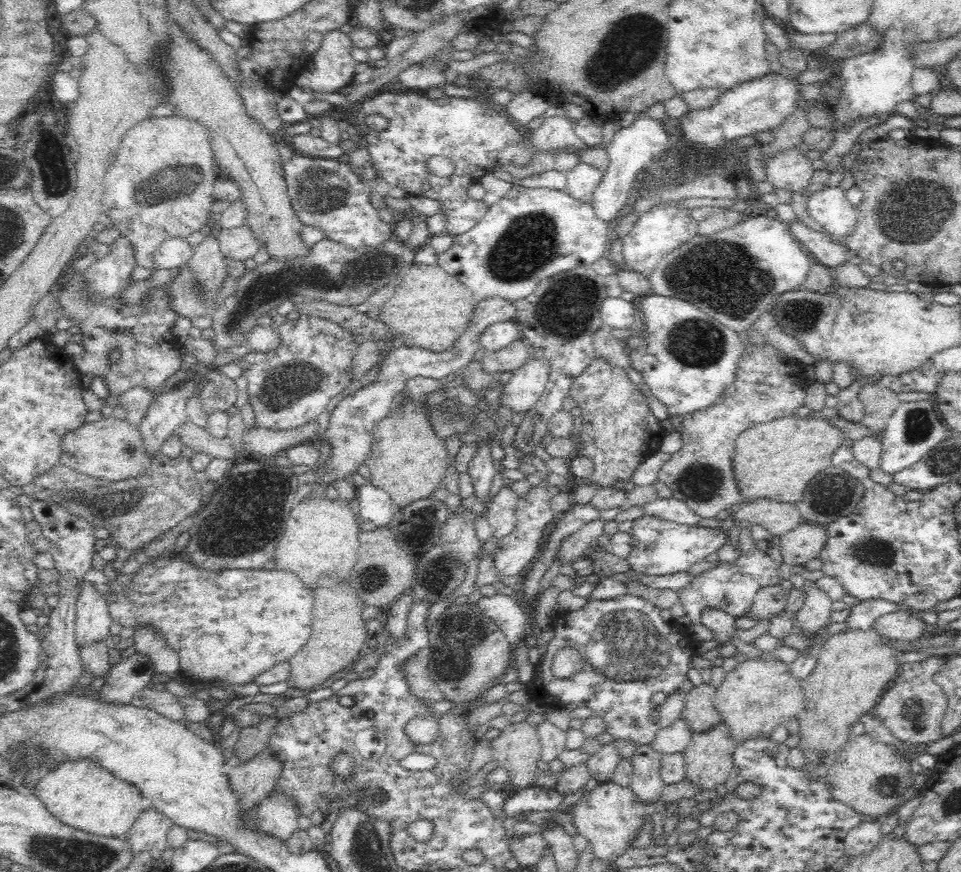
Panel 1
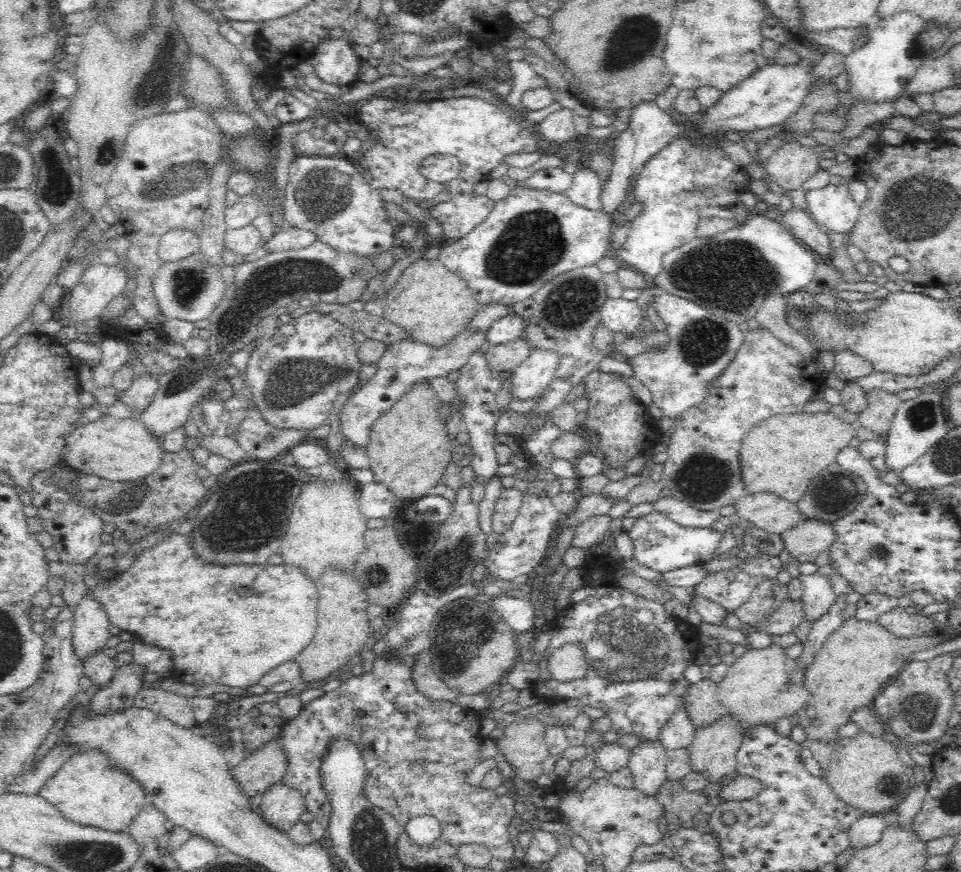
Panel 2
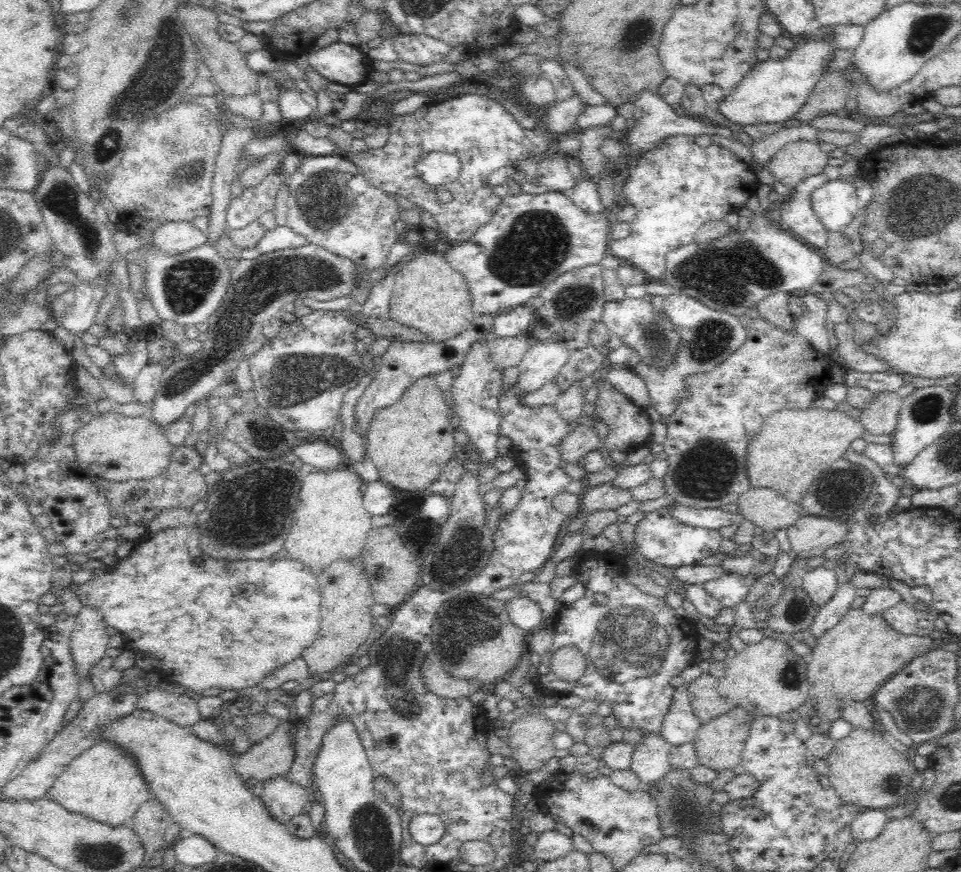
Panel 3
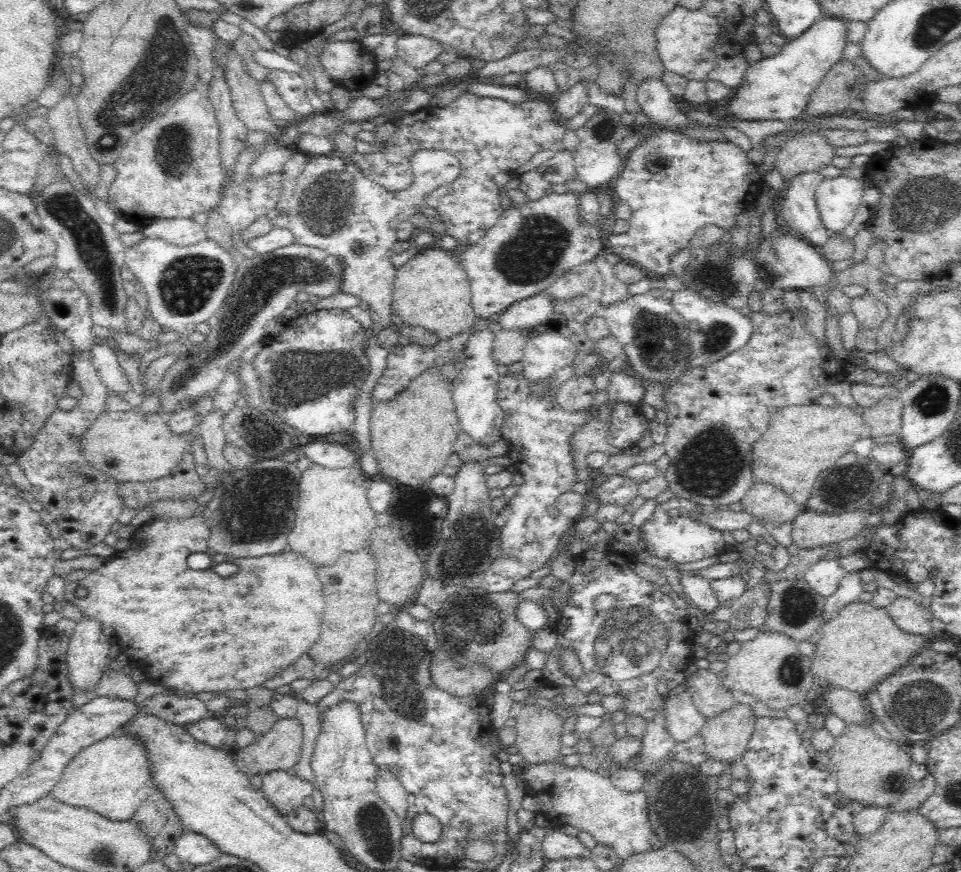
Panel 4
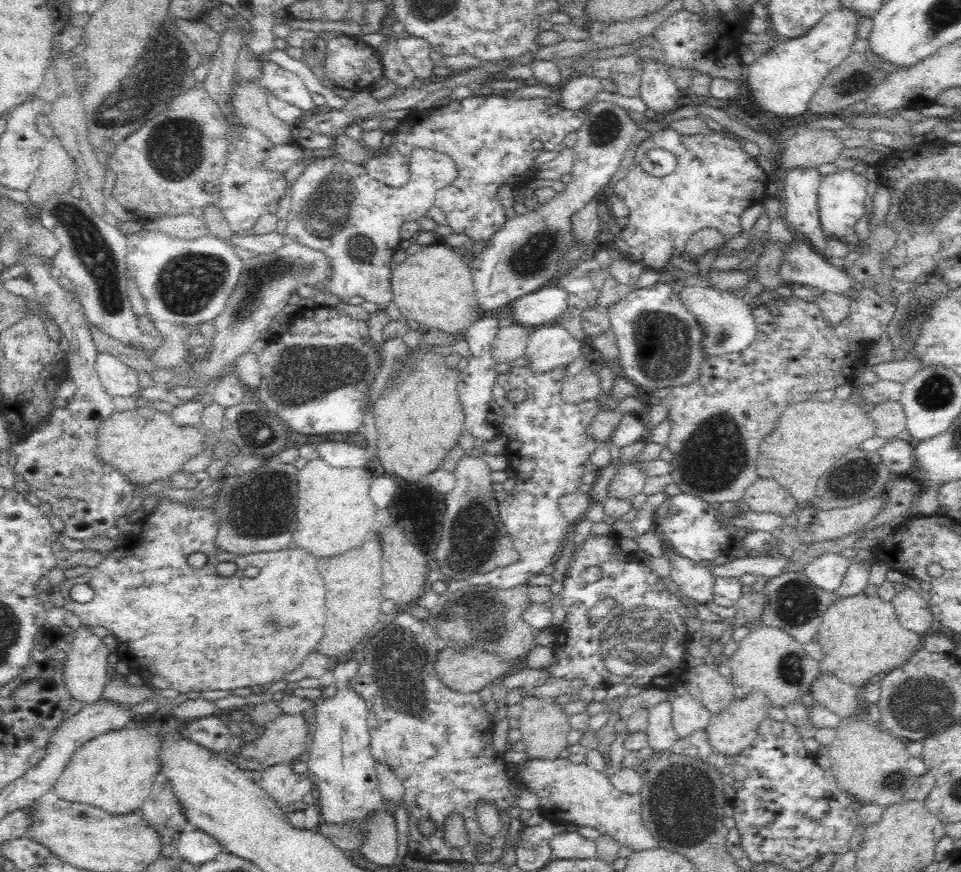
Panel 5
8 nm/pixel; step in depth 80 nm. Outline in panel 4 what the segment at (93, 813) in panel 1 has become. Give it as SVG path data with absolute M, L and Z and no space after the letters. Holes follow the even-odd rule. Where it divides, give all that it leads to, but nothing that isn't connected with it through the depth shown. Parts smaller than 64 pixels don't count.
M119 731L82 748L68 762L51 793L56 800L85 806L110 820L130 820L155 786L145 742L137 734Z

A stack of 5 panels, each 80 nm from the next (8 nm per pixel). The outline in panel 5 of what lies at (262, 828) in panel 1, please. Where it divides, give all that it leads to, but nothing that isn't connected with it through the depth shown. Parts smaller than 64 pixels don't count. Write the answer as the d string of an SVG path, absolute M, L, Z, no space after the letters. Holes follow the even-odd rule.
M291 763L272 764L263 770L260 787L282 808L303 800L303 796L314 790L308 776L293 771Z

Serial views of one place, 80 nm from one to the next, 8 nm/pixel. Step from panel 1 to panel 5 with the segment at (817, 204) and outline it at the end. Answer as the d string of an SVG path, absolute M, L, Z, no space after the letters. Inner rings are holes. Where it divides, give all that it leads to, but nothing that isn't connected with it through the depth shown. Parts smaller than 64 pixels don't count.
M842 169L834 174L826 174L822 178L818 191L820 227L829 239L846 241L855 245L862 239L858 236L855 226L865 215L864 200L869 180L852 169Z

